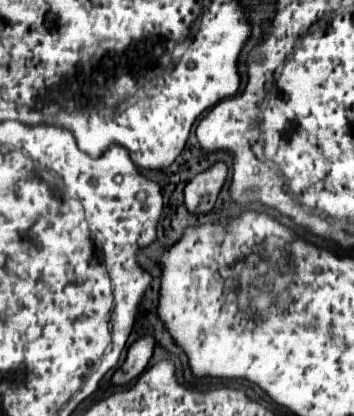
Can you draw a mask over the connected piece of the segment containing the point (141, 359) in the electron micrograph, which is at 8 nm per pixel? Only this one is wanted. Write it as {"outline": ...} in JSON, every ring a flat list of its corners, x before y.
{"outline":[[143,335,135,343,131,343,125,363,113,375,113,383,123,385,123,383,137,379,143,373,143,369,147,367,149,359,153,355,153,347,155,347,153,335]]}

